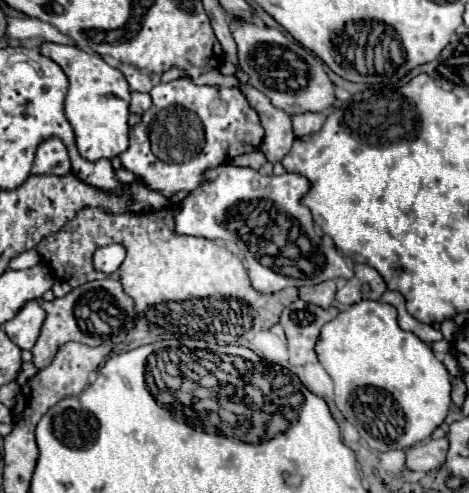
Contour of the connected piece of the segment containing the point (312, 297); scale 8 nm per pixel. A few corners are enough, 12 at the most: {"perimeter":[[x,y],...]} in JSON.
{"perimeter":[[334,280],[300,288],[304,302],[320,308],[334,304]]}

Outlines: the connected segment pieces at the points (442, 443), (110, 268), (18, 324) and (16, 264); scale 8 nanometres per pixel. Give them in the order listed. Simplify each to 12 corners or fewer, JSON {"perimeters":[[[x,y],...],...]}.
{"perimeters":[[[448,440],[406,448],[406,468],[430,472],[444,464]],[[122,246],[96,250],[96,270],[112,274],[124,260]],[[26,302],[2,330],[22,350],[32,350],[46,312]],[[36,250],[22,252],[10,262],[10,268],[32,268],[40,262]]]}

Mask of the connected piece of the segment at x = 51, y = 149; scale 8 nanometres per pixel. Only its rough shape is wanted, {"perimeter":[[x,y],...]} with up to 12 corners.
{"perimeter":[[58,138],[38,146],[32,174],[70,172],[70,160]]}

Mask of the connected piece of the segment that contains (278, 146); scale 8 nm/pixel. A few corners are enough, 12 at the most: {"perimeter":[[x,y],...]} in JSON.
{"perimeter":[[240,76],[240,90],[258,112],[264,138],[260,152],[280,162],[294,142],[292,122],[284,110]]}

